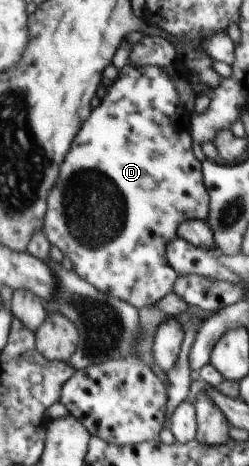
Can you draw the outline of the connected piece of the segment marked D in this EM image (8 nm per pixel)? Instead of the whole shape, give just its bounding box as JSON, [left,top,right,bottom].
[42,61,209,309]

